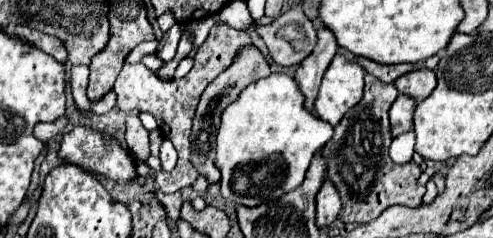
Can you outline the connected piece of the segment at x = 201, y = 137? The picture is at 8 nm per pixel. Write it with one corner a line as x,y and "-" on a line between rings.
250,44
250,46
240,48
234,62
220,76
216,76
208,84
208,88
204,90
200,104
198,104
198,110
196,110
196,116
194,116
194,128
192,128
192,164
200,170
200,174
204,174
210,180
210,184
220,180
220,168
216,166
216,130
220,128
222,112
226,110
228,104
232,104
236,100
236,96
248,84
256,82
258,78
268,76
270,72
272,70
270,70
270,64
264,58
264,54
254,44

